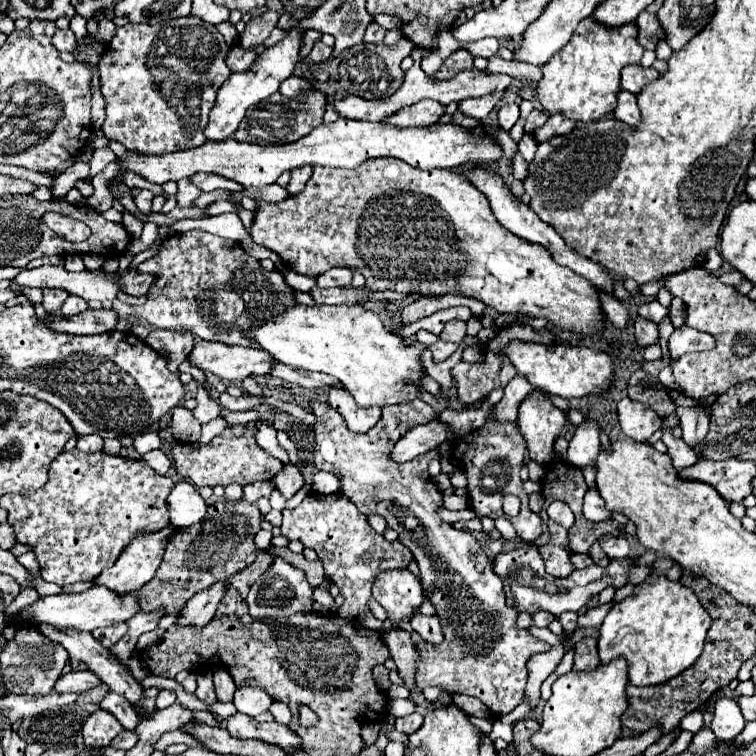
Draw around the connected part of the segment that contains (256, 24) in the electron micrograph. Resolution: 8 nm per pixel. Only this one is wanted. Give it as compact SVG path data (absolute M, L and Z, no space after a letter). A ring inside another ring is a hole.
M268 10L264 12L262 16L258 18L252 18L248 24L246 24L246 30L240 34L240 42L238 46L244 48L244 50L254 50L256 46L264 44L264 40L270 36L270 32L276 28L276 22L278 22L278 14Z

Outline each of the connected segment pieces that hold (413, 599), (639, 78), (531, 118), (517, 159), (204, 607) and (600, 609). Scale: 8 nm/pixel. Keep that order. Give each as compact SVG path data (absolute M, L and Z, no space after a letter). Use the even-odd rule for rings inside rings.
M390 570L376 576L372 586L374 598L384 606L392 626L400 626L400 622L410 622L414 614L420 612L424 602L422 586L418 578L410 570Z
M632 64L622 70L622 88L630 90L632 94L638 94L648 82L652 82L658 76L660 76L660 72L652 66L644 68L640 64Z
M532 110L526 118L526 126L524 126L524 132L534 132L534 128L536 126L540 126L540 124L544 124L548 120L548 114L544 114L544 110Z
M517 151L513 161L513 176L515 179L523 181L528 176L528 163L523 159L521 154Z
M216 582L212 590L204 590L204 594L196 594L196 598L190 598L184 610L178 612L174 626L194 626L194 628L206 626L216 614L216 608L220 598L224 596L226 584L228 582Z
M606 602L606 604L598 604L598 606L592 606L584 616L578 618L578 626L600 626L602 620L606 618L608 610L612 608L614 602Z

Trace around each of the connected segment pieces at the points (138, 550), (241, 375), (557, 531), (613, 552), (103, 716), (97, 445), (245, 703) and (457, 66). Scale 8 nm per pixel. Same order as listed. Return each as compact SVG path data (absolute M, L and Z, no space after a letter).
M172 526L148 534L148 538L138 538L132 546L124 548L116 566L104 570L92 584L102 584L116 592L118 596L138 592L146 582L150 582L162 562L168 536L172 536Z
M198 340L186 358L192 366L212 372L222 380L244 380L246 376L270 374L274 358L266 350L226 346L220 342Z
M550 520L548 526L550 526L550 532L552 532L552 540L546 546L540 548L540 554L542 554L544 564L546 564L546 572L552 574L552 576L558 576L558 578L570 576L574 572L574 564L570 562L566 532L554 520Z
M620 536L620 538L610 538L608 542L602 544L602 550L608 554L608 558L618 558L618 560L622 560L622 558L628 556L630 544L628 544L628 540L626 540L624 536Z
M96 710L82 726L84 744L88 748L104 748L122 732L122 724L108 710Z
M88 434L88 436L80 436L78 438L78 450L82 450L82 452L102 452L102 444L104 444L104 440L100 438L100 436L96 436L96 434Z
M244 686L234 692L234 706L238 712L242 712L246 716L258 716L258 714L266 712L272 702L274 700L270 698L270 694L260 688Z
M456 50L450 58L444 60L444 64L438 70L438 80L450 80L454 78L458 72L472 68L472 54L468 54L466 50Z

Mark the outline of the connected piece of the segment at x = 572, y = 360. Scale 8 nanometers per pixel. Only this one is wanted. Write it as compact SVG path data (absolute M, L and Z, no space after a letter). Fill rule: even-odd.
M512 340L502 352L510 358L514 368L520 376L524 376L534 388L540 388L548 394L558 394L562 398L580 398L588 394L596 394L608 388L614 372L612 360L604 352L596 352L592 348L576 348L576 346L564 346L564 344L534 344L534 342L522 342Z

